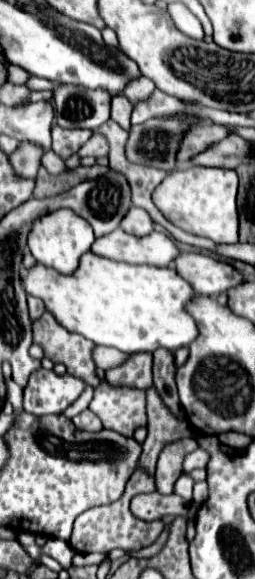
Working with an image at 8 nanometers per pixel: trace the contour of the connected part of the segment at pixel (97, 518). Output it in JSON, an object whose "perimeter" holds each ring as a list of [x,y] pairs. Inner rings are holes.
{"perimeter":[[[138,468],[132,474],[132,478],[128,480],[126,490],[122,494],[122,500],[116,500],[116,502],[108,505],[92,507],[76,518],[72,538],[70,538],[70,546],[80,554],[88,554],[88,552],[110,552],[112,548],[122,548],[126,552],[138,552],[138,550],[154,544],[158,540],[164,524],[160,520],[144,522],[130,512],[132,496],[136,496],[138,492],[154,492],[154,490],[156,490],[154,478],[150,478],[144,470]]]}

